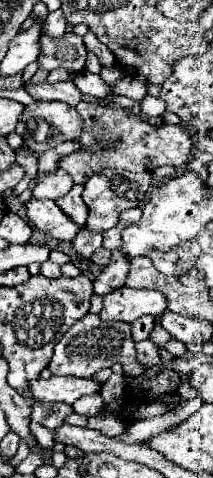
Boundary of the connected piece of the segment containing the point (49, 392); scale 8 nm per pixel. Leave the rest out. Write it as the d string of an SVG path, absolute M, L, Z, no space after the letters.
M50 377L50 379L34 379L32 395L36 401L64 401L74 405L80 397L100 393L102 383L84 377Z

